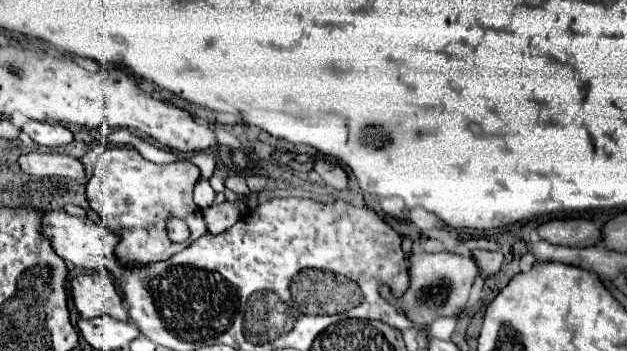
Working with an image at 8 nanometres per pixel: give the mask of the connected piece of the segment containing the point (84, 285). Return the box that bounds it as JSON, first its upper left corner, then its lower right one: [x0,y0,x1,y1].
[70,274,128,322]

